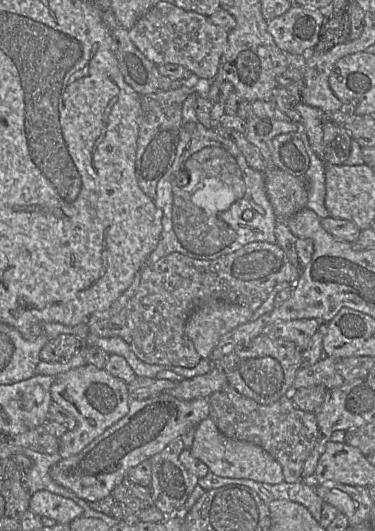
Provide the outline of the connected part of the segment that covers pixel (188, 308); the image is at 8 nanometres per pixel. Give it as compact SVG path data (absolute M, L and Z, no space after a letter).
M251 242L212 261L200 261L180 253L171 253L145 268L137 292L117 315L107 320L87 322L88 330L90 334L101 338L121 337L145 363L193 368L201 357L185 333L185 324L196 309L207 302L225 302L245 306L255 312L276 285L283 282L295 284L301 270L301 267L290 263L276 243L269 242Z

